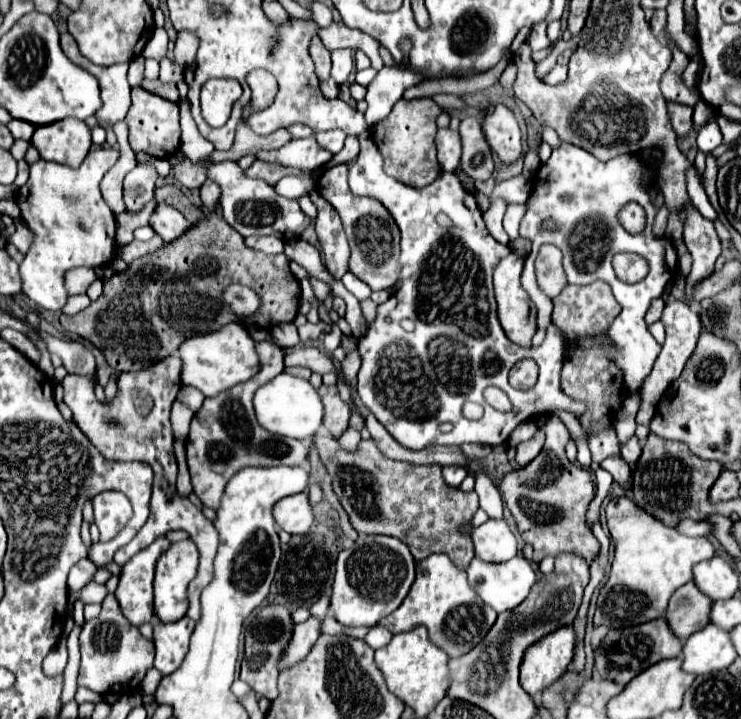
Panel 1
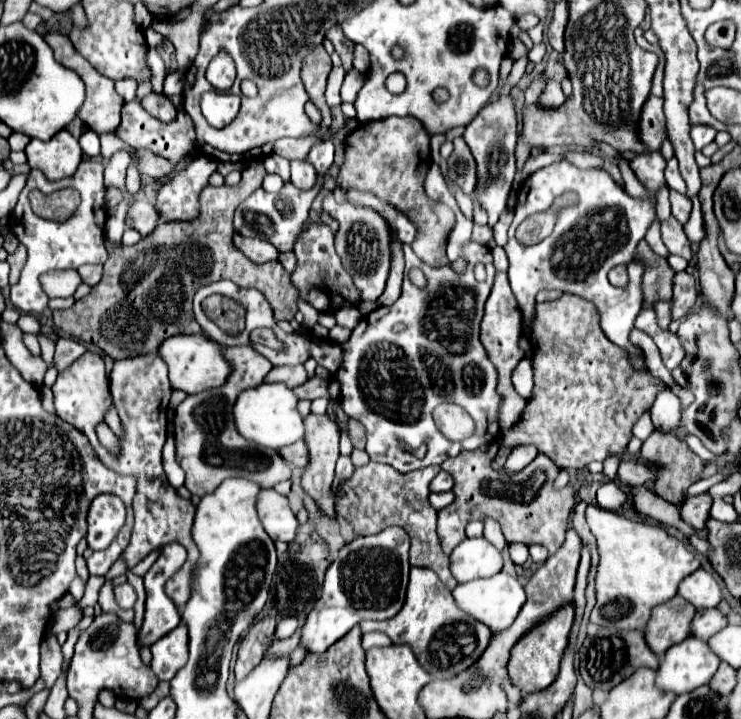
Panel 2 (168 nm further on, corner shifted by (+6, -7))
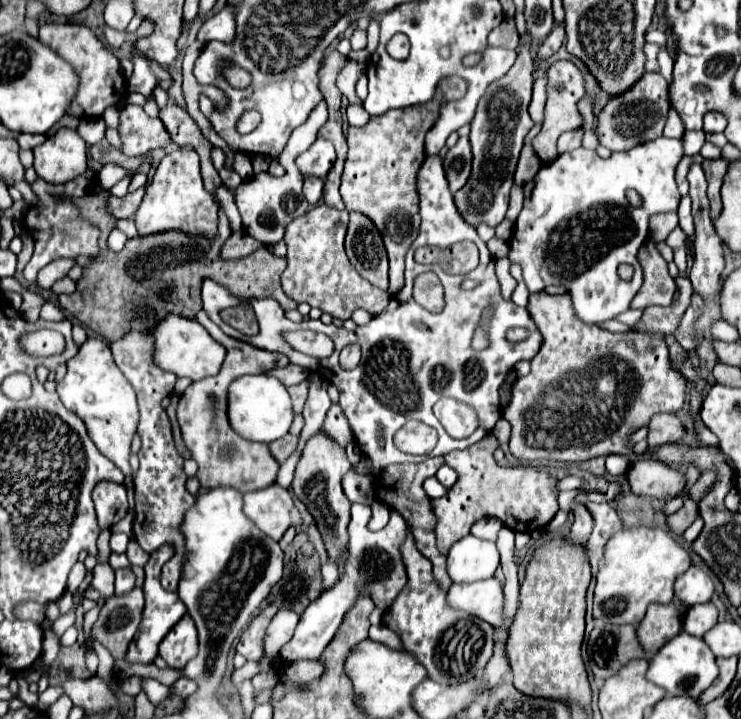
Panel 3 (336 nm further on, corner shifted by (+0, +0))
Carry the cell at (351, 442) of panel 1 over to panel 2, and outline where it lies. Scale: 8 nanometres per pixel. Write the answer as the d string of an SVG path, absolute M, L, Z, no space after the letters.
M341 455L339 461L337 461L337 469L335 469L335 483L351 479L351 475L353 475L353 463L351 463L349 457Z

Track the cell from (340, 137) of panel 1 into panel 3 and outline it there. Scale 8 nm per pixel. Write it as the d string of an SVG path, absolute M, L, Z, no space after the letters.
M317 138L315 144L311 144L311 148L299 154L295 160L303 176L319 176L319 178L327 176L333 162L335 162L335 148L325 138Z

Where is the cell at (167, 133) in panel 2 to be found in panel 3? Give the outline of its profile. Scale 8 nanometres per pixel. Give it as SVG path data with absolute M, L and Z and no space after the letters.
M125 106L121 110L119 134L123 140L123 154L139 156L155 148L171 144L171 136L159 118L149 118L141 106Z

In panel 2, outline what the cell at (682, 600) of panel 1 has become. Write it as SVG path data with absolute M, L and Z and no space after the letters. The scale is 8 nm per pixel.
M679 595L651 609L649 623L645 625L645 641L657 657L661 657L671 645L681 643L691 635L689 627L693 615L695 607L691 603L685 603L685 599Z

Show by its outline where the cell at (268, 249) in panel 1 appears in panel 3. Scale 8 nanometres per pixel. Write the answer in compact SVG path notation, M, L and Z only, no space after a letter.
M243 230L233 232L231 238L223 246L223 256L225 258L243 258L243 256L249 256L251 252L255 252L261 246L263 244L259 244L259 240L255 240L253 236L247 236L247 232L243 232Z

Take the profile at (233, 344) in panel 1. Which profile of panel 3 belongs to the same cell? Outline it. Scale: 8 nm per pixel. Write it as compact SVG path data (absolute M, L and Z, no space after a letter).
M171 314L153 330L153 336L155 336L155 364L159 364L159 368L173 372L179 378L187 376L191 380L201 380L219 374L221 364L225 360L225 348L219 342L215 342L197 320Z

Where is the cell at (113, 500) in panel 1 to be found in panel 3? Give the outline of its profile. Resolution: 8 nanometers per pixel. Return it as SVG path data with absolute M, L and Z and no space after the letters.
M99 482L93 490L93 502L97 510L99 528L107 530L113 524L117 524L127 514L127 490L123 484L115 482Z

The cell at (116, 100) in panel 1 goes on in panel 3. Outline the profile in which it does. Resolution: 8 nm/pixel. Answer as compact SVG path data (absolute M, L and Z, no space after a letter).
M45 24L39 28L39 40L53 48L63 60L67 60L79 74L81 84L67 114L77 118L101 116L105 108L119 104L125 96L125 78L119 72L117 56L87 28L81 24Z

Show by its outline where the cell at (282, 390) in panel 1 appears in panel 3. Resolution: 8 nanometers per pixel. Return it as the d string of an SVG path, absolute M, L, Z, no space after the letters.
M265 374L241 376L229 386L227 414L229 414L231 428L239 436L253 442L265 442L265 444L271 444L273 440L287 436L293 422L293 406L287 388L273 376L265 376Z

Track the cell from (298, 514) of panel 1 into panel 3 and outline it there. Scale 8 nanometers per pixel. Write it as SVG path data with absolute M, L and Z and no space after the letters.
M271 484L263 490L247 492L243 512L257 524L257 528L263 528L267 536L281 540L281 536L291 526L293 506L295 504L291 492L281 488L279 484Z

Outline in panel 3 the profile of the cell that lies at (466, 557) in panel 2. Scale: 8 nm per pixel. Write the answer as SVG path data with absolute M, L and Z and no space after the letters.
M465 536L455 542L447 556L447 572L453 582L475 582L495 574L499 566L499 552L495 542Z

